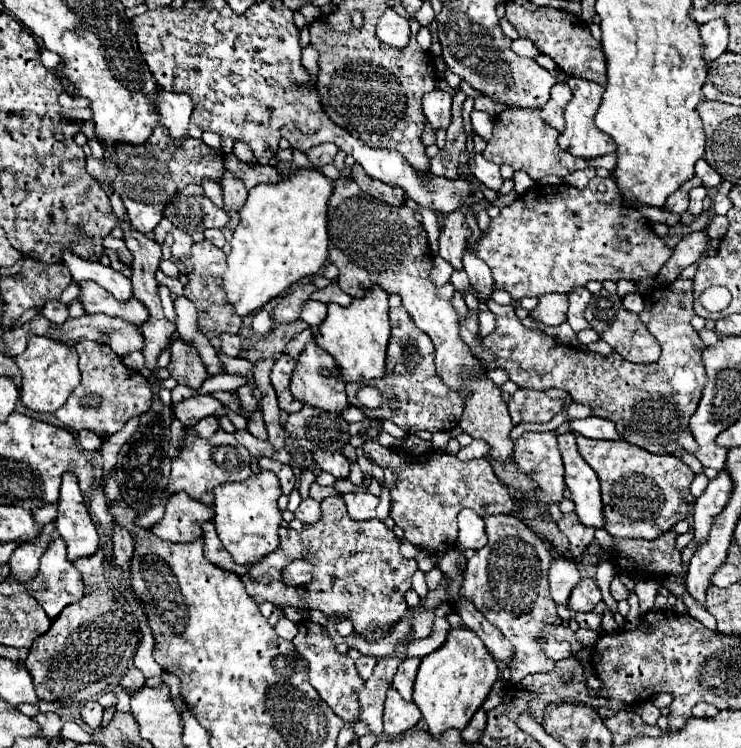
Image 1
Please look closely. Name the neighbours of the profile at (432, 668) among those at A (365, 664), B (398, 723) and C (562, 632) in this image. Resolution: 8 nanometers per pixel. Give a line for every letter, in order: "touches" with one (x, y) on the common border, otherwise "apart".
A: apart
B: touches (418, 708)
C: apart

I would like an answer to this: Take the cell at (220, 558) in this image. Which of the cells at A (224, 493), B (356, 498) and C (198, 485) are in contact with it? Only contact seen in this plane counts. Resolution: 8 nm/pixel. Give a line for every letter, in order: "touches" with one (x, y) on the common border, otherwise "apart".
A: touches (225, 547)
B: apart
C: apart

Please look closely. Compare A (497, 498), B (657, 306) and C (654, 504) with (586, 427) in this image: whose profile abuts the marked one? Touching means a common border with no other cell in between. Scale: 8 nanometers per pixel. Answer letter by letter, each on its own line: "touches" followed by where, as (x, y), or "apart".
A: apart
B: touches (610, 422)
C: touches (596, 438)

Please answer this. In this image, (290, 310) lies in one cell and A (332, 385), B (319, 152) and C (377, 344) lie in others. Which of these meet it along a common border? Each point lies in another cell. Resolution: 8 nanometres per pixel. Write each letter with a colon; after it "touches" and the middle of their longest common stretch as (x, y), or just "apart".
A: apart
B: apart
C: apart

